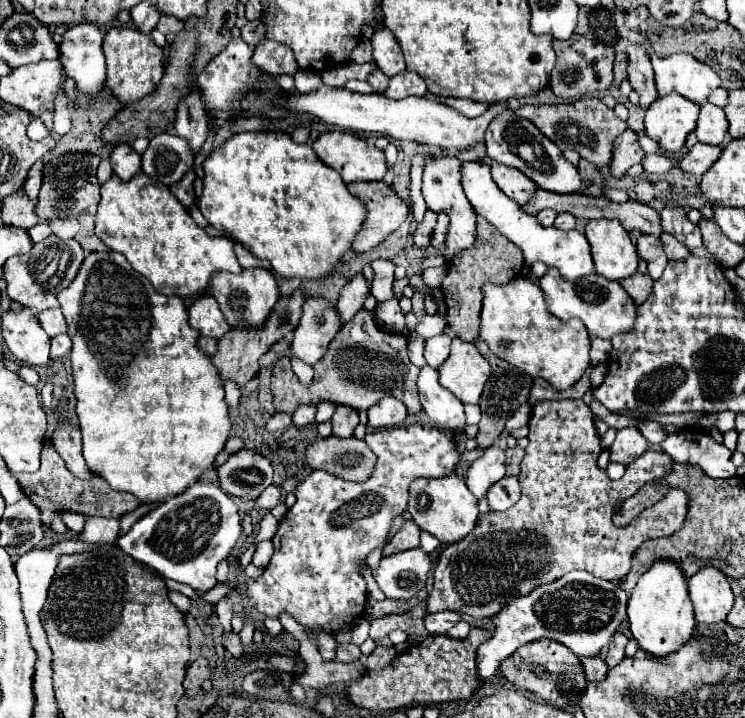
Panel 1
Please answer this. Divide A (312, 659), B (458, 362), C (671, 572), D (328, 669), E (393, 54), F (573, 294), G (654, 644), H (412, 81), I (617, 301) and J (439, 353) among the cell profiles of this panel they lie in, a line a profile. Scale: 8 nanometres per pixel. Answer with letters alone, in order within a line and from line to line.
A D
B
C G
E
F I
H
J

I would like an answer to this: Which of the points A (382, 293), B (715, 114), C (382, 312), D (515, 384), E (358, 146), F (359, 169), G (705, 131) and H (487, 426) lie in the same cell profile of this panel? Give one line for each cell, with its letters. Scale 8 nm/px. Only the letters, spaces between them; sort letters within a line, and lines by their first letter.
A
B G
C
D H
E F

